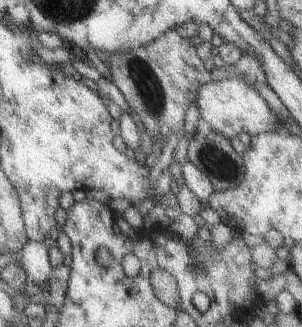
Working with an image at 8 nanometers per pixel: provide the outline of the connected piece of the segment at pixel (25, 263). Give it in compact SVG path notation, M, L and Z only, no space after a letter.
M26 240L17 255L28 281L39 286L51 276L52 267L48 261L47 248L42 242Z

